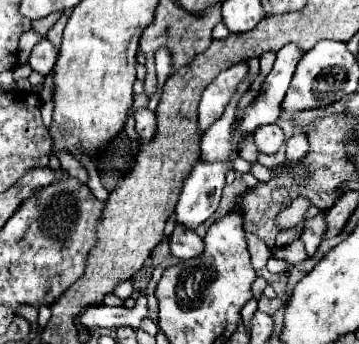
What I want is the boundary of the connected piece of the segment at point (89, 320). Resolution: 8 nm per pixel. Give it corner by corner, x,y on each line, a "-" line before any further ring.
140,296
134,304
134,308
116,308
116,306
90,306
80,316
80,322
88,328
140,328
140,322
144,318
150,318
146,296

